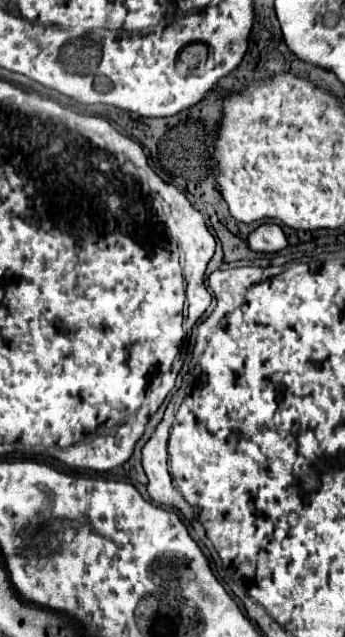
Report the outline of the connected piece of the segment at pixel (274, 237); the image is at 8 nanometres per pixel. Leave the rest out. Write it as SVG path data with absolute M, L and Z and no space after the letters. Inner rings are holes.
M264 223L248 235L248 245L252 251L276 253L276 251L284 249L288 245L288 241L286 241L286 235L284 235L280 225Z

